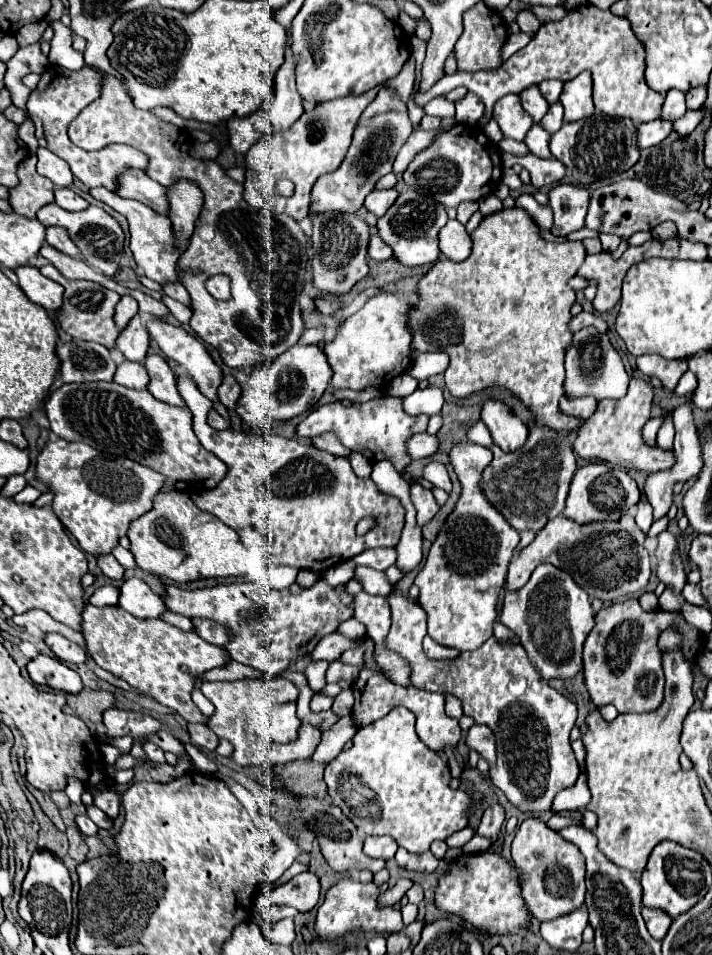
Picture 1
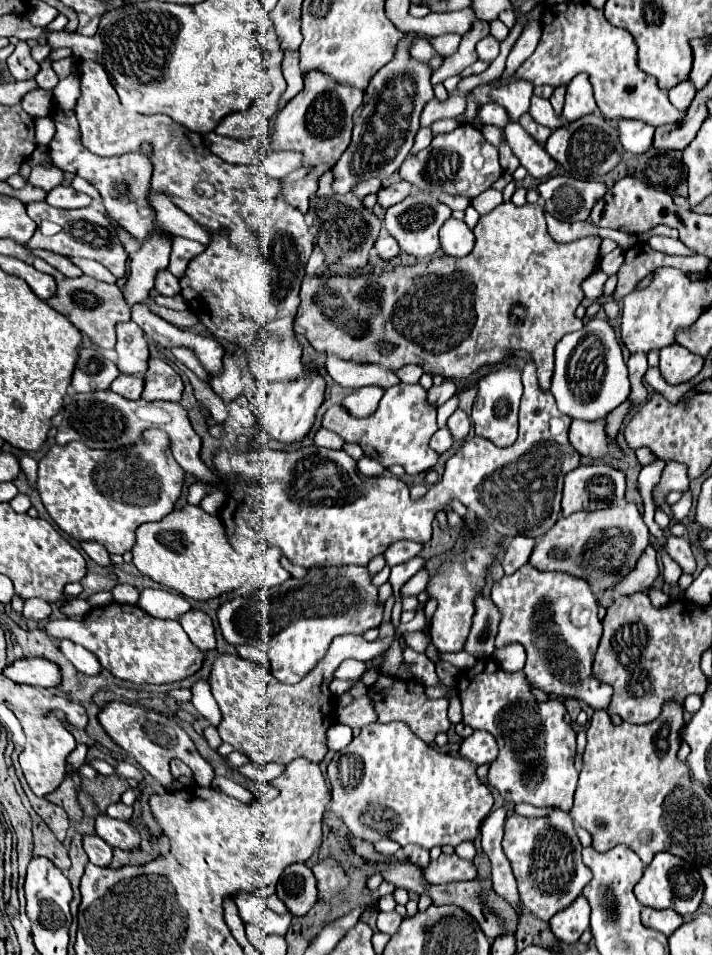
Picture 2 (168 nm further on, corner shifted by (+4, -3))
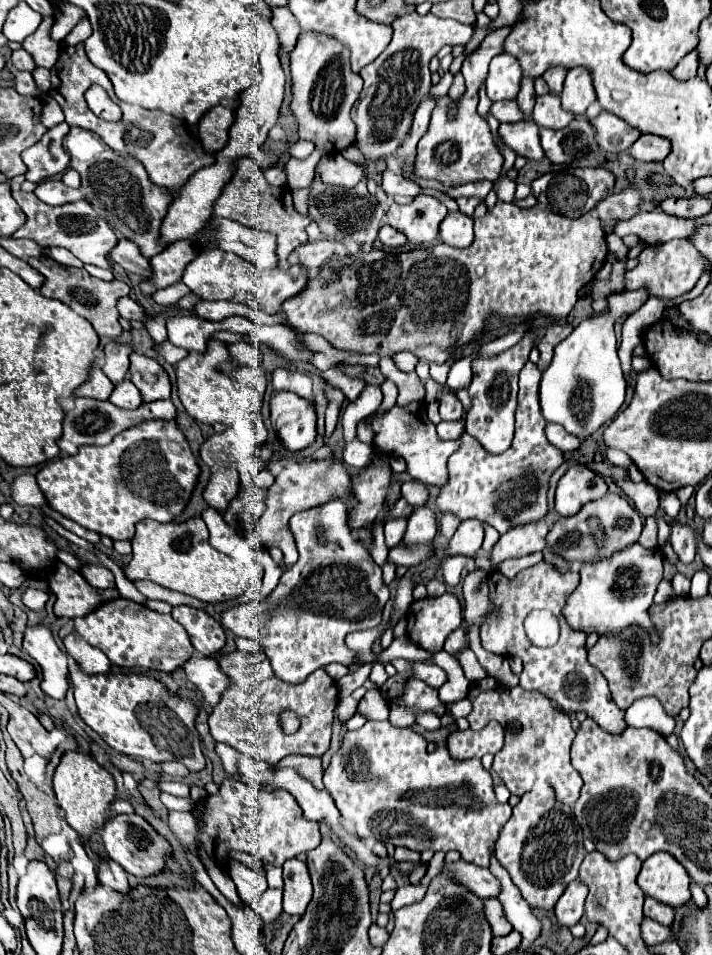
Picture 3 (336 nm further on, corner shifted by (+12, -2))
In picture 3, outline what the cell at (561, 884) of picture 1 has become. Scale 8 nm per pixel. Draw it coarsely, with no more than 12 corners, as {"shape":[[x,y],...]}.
{"shape":[[550,783],[514,807],[496,859],[552,909],[586,855]]}

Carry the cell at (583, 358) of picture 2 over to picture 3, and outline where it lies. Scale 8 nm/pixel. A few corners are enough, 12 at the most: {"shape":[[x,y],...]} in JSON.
{"shape":[[616,317],[582,321],[540,381],[546,421],[586,441],[626,381]]}

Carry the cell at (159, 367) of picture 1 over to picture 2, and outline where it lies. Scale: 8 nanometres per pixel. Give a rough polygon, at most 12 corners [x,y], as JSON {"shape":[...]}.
{"shape":[[150,358],[144,400],[180,402],[182,380],[174,368]]}

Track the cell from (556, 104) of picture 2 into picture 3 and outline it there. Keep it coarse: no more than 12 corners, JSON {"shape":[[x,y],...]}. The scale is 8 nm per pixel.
{"shape":[[550,67],[542,75],[552,93],[562,91],[566,77],[564,67]]}

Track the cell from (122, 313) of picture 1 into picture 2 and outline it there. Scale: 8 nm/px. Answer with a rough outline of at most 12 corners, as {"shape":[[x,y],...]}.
{"shape":[[148,238],[130,258],[124,300],[144,302],[168,268],[170,242]]}

